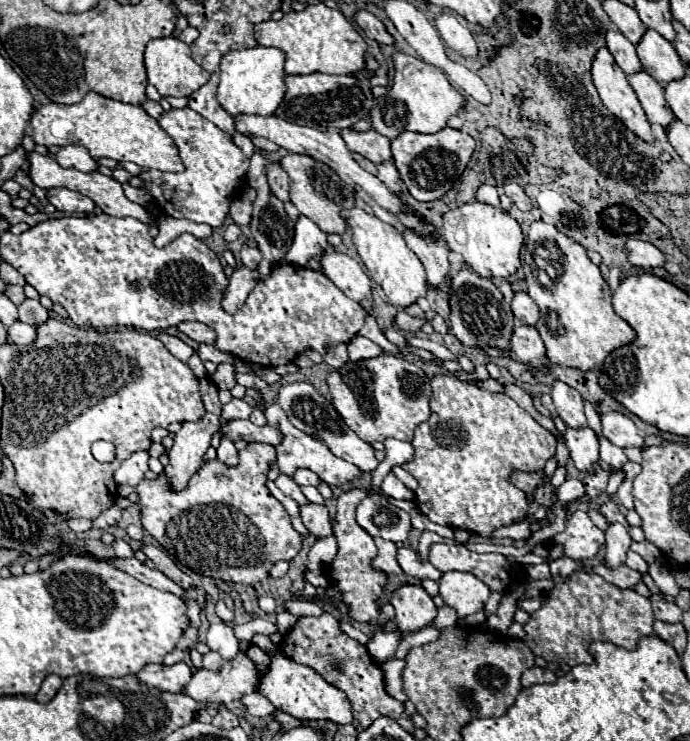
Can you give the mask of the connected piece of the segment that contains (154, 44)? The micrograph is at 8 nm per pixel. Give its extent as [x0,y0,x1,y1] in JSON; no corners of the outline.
[145,37,209,97]

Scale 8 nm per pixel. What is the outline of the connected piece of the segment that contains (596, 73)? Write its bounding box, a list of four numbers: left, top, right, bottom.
[593,47,655,143]

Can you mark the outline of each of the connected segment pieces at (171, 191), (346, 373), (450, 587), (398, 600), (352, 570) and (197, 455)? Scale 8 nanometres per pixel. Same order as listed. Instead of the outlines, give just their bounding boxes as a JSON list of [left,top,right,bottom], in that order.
[[139,109,249,227],[327,355,431,443],[439,571,489,619],[391,585,437,631],[317,489,393,625],[163,379,221,491]]

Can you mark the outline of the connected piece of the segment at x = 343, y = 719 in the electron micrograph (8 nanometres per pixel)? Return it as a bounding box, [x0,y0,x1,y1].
[251,635,351,725]

